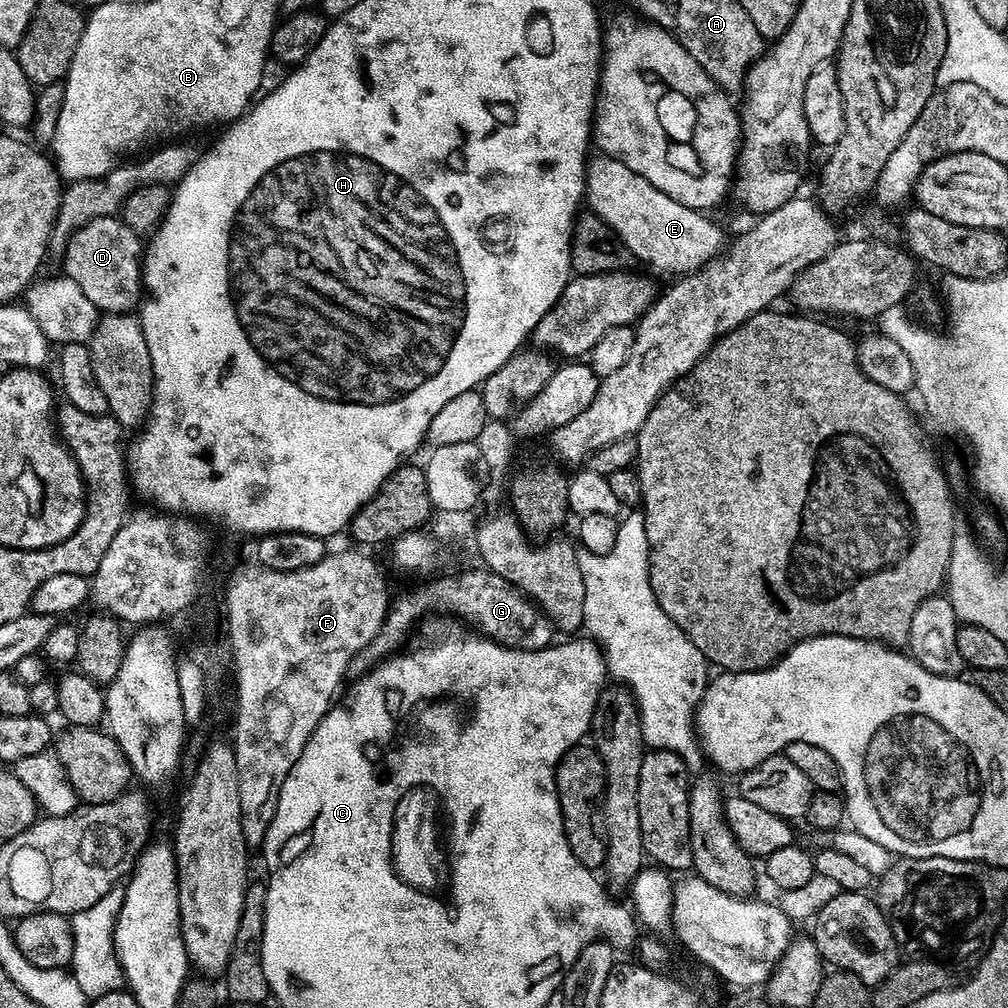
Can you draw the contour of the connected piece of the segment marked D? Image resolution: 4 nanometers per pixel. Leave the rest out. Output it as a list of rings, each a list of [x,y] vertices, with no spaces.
[[[121,217],[92,219],[71,236],[63,252],[63,273],[81,287],[86,298],[94,302],[97,311],[109,315],[125,315],[141,303],[144,294],[144,242],[141,235],[126,226]]]

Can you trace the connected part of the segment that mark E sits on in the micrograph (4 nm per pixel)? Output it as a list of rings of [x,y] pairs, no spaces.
[[[597,155],[588,161],[586,204],[602,222],[616,231],[616,236],[632,251],[633,257],[660,272],[687,274],[697,272],[721,255],[725,247],[724,232],[699,208],[682,206],[658,190],[642,174],[634,174],[630,166]]]

